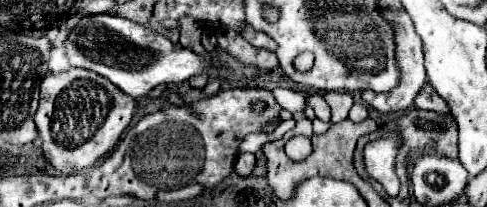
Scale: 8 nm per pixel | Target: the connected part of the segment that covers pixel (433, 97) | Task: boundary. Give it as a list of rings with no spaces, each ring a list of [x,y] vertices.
[[[424,86],[420,90],[418,98],[414,100],[414,106],[422,108],[422,110],[432,110],[442,116],[450,116],[450,106],[446,106],[446,102],[442,102],[442,98],[438,98],[438,94],[434,92],[432,86]]]

